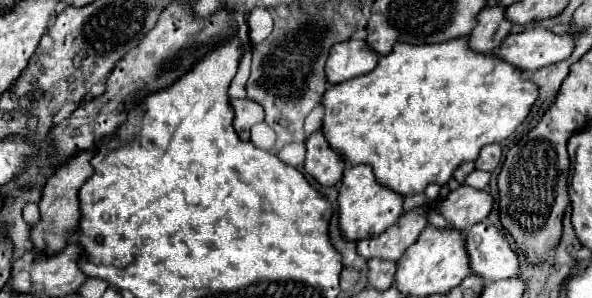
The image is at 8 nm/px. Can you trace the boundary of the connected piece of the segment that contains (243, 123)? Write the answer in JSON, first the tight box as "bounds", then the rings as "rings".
{"bounds":[230,98,264,140],"rings":[[[250,98],[230,100],[234,110],[234,130],[242,140],[250,140],[250,128],[264,120],[264,110]]]}

